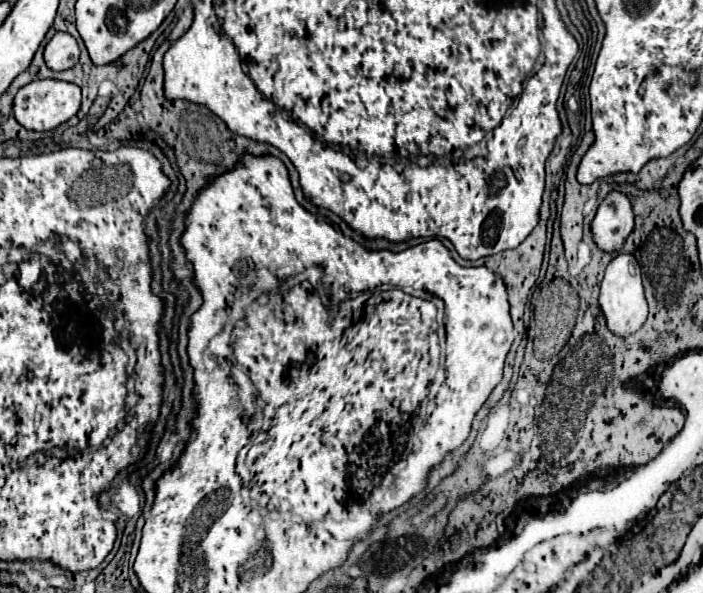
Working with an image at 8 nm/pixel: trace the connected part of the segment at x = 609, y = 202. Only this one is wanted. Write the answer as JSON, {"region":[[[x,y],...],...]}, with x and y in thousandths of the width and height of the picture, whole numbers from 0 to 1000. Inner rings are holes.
{"region":[[[868,322],[853,342],[842,373],[845,406],[859,423],[876,423],[902,383],[902,356],[896,336],[882,322]]]}

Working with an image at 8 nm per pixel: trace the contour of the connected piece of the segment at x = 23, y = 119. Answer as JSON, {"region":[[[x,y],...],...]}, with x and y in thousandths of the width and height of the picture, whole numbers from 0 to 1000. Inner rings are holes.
{"region":[[[57,133],[34,143],[20,167],[20,197],[28,211],[48,221],[71,221],[88,207],[94,207],[100,197],[105,197],[114,184],[114,147],[97,137],[83,133]]]}

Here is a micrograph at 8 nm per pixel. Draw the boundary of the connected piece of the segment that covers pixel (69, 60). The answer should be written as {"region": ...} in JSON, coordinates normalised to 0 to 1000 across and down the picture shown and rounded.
{"region":[[[83,52],[68,69],[65,86],[63,86],[65,110],[74,120],[91,120],[91,116],[105,113],[111,106],[111,96],[114,96],[114,79],[108,66],[100,56],[88,56],[88,52]]]}

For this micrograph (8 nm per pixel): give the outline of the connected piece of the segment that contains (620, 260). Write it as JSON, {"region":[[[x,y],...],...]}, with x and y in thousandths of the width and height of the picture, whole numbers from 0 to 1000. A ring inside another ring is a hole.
{"region":[[[879,427],[862,450],[862,464],[853,477],[853,518],[859,524],[865,555],[873,565],[890,568],[902,558],[908,558],[919,535],[922,535],[922,511],[916,501],[916,481],[913,481],[913,454],[905,440],[905,433],[899,433],[896,427]]]}

